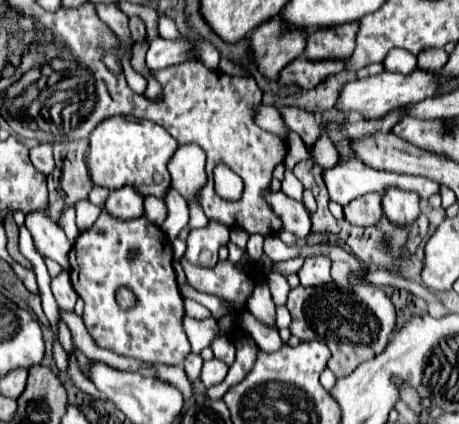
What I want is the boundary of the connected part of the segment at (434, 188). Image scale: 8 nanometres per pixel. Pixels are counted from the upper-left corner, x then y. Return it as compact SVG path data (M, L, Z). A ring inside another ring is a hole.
M342 159L334 169L324 171L324 181L326 181L326 187L328 187L330 199L334 203L338 203L338 205L348 205L356 197L362 197L362 195L372 193L372 191L386 191L390 187L398 187L398 189L404 189L404 191L416 191L422 201L426 201L432 193L438 193L438 189L440 189L440 185L436 181L432 181L432 179L378 171L378 169L372 169L372 167L364 165L360 159L350 159L350 161Z

